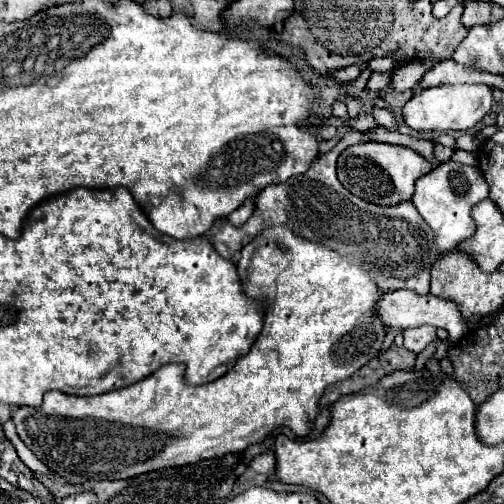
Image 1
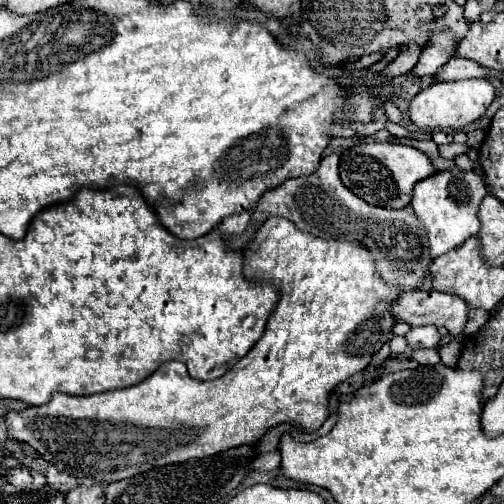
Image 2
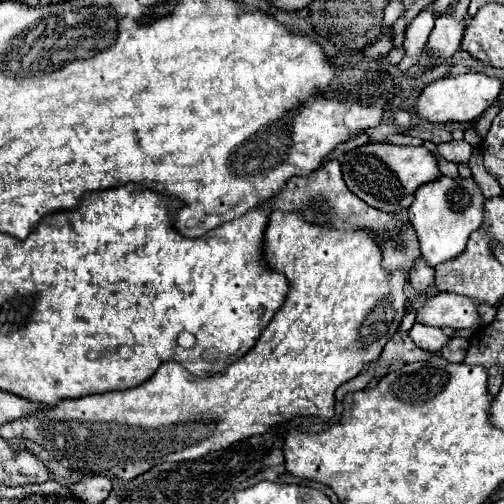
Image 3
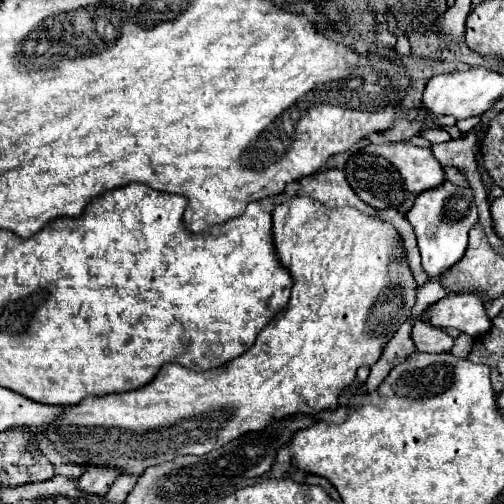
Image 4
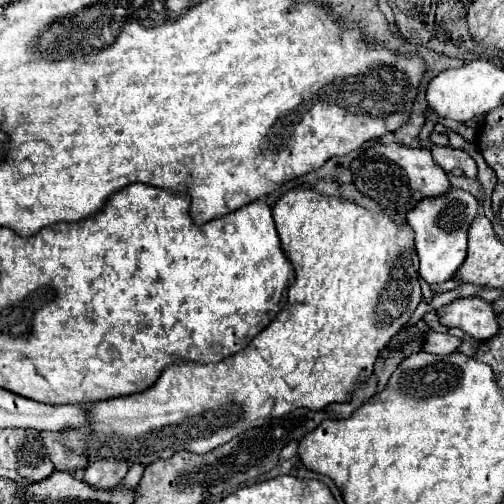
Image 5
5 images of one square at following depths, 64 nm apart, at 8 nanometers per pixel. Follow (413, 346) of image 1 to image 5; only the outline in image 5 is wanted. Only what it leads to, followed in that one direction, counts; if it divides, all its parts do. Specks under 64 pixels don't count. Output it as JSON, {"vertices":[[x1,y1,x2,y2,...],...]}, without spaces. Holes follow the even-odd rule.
{"vertices":[[430,332,424,338,422,350,430,352,430,354,452,354,452,352,456,352,458,346,460,346,460,340,454,338,454,336,440,334,440,332]]}

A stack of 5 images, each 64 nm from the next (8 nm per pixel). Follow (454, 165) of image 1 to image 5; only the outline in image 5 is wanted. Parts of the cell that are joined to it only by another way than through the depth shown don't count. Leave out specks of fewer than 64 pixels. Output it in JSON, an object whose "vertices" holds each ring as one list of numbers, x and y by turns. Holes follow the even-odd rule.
{"vertices":[[450,188,450,192,442,196,424,198,414,206,414,210,406,214,406,220,410,228,414,226,412,230,416,234,420,276,428,284,440,284,450,280,462,266,466,258,466,234,476,214,478,214,478,200,470,192,458,188]]}

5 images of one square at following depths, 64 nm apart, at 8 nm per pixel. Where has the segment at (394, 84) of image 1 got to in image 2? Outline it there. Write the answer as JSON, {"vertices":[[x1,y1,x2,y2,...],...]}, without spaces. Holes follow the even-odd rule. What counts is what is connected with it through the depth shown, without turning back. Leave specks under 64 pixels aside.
{"vertices":[[438,32,438,36,432,38,432,44,422,50,420,60,410,70,410,74,416,76,416,78,436,74,436,70,448,62,452,52,454,52,452,32]]}

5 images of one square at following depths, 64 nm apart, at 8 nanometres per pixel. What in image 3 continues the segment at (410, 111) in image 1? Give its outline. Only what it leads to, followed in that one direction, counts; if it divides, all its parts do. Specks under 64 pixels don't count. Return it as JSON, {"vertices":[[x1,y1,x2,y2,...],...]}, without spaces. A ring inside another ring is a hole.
{"vertices":[[466,72,458,76,446,76,428,84,416,100,416,114,420,120,434,122,434,124,448,124,448,122,472,122,478,118,500,94,502,82,478,72]]}

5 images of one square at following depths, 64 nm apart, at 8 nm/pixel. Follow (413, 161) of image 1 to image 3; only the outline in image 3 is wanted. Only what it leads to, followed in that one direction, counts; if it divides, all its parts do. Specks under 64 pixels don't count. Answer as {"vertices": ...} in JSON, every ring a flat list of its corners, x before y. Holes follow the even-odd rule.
{"vertices":[[370,142,344,154,342,176,346,186,368,206,384,212,402,212,410,208,416,188,440,178,440,170,436,158,424,146,394,146]]}

